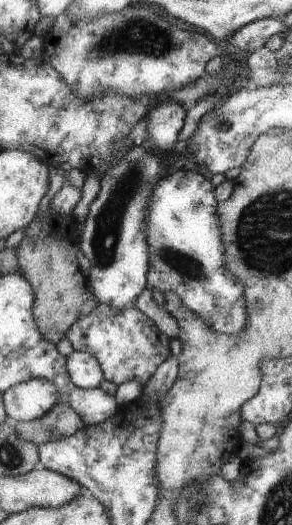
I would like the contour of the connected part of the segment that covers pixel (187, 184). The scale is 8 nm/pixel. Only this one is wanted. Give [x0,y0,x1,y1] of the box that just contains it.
[147,166,250,336]

